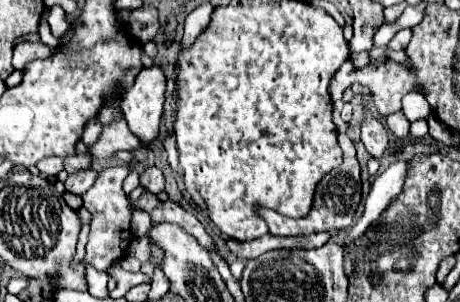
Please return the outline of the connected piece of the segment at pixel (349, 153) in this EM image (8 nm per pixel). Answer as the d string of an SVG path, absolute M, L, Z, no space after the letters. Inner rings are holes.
M339 134L339 146L343 150L343 164L339 168L335 168L333 172L329 172L317 184L315 198L313 198L313 208L305 218L293 220L293 218L281 216L275 210L263 208L263 206L255 208L255 212L265 220L265 224L269 226L269 232L273 236L305 236L305 234L323 232L323 230L343 230L349 224L353 224L357 206L361 202L361 166L359 166L357 156L355 156L355 146L345 134Z

